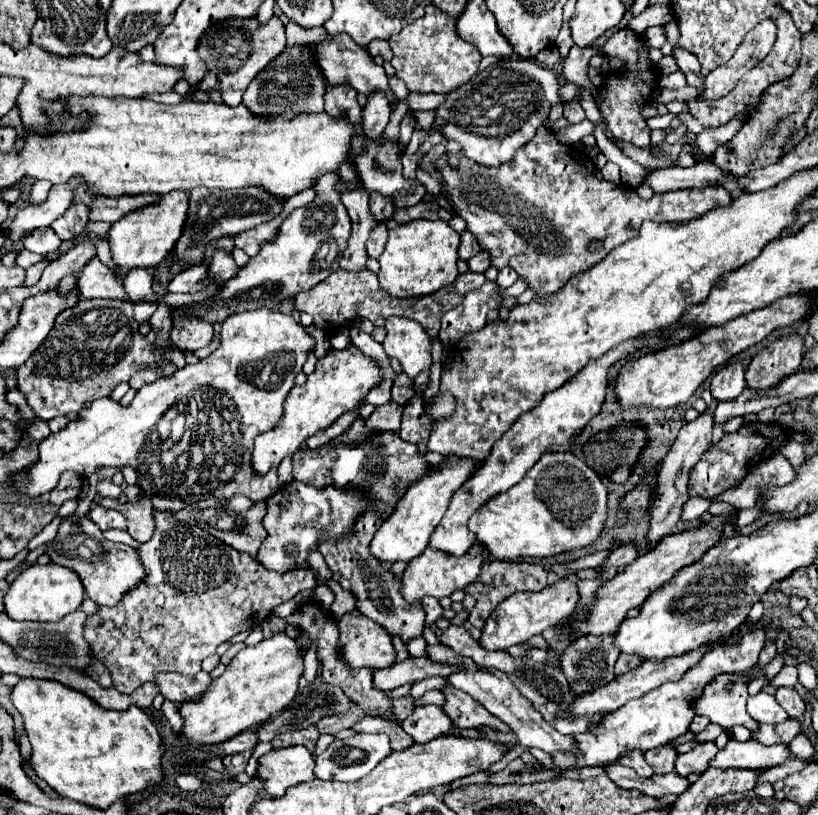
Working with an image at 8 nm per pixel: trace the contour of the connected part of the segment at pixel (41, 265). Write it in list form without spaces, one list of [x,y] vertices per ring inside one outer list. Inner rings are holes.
[[[43,260],[28,268],[26,270],[26,278],[22,286],[29,287],[35,285],[39,281],[45,267],[47,266],[47,263],[47,261]]]

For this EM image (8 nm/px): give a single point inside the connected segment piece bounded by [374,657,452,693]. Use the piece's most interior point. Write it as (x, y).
(412, 670)

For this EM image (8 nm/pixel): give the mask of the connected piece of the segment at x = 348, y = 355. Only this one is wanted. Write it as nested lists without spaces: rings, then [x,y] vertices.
[[[350,345],[344,351],[330,349],[322,359],[318,359],[314,373],[308,375],[308,381],[302,387],[294,387],[284,401],[284,415],[272,431],[266,431],[256,437],[252,465],[256,473],[268,473],[284,457],[292,457],[294,451],[316,431],[330,427],[342,413],[358,409],[366,395],[378,387],[382,381],[382,371],[374,359],[364,355],[358,347]]]

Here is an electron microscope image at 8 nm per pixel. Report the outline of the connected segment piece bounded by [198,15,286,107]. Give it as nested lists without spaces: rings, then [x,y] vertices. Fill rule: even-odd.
[[[274,15],[268,23],[260,23],[254,19],[226,19],[224,23],[216,23],[216,27],[208,27],[204,31],[204,39],[200,39],[200,59],[208,65],[212,73],[216,73],[220,81],[222,101],[228,107],[236,107],[242,103],[242,95],[248,83],[276,57],[286,45],[284,23]]]

